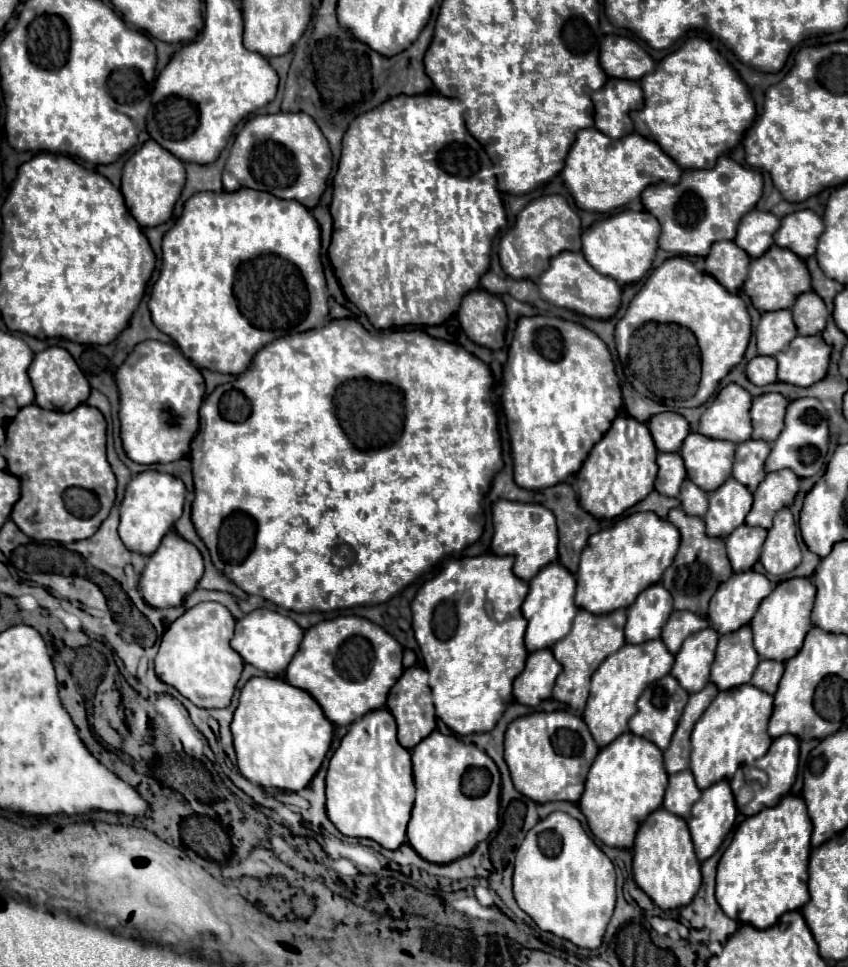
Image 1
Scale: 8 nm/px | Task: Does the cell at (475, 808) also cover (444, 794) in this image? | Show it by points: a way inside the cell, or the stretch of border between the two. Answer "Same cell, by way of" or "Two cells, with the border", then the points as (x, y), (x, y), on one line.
Same cell, by way of (461, 805)

